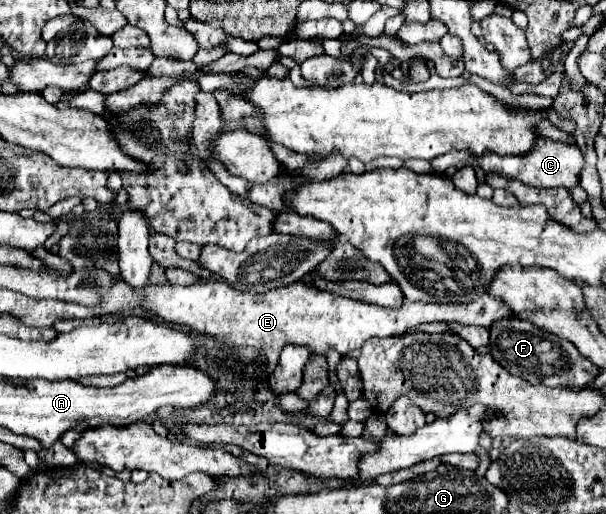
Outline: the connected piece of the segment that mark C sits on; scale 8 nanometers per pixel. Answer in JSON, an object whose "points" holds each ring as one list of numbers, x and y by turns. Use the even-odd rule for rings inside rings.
{"points":[[537,138,537,144,531,154,525,156,497,156,497,154,485,154,481,160,477,160,481,170,485,172,497,172,507,178,517,178,527,186,535,188,575,188,579,186,579,174,585,166,585,156,579,150,579,146,569,146,563,142,555,142,551,138]]}

